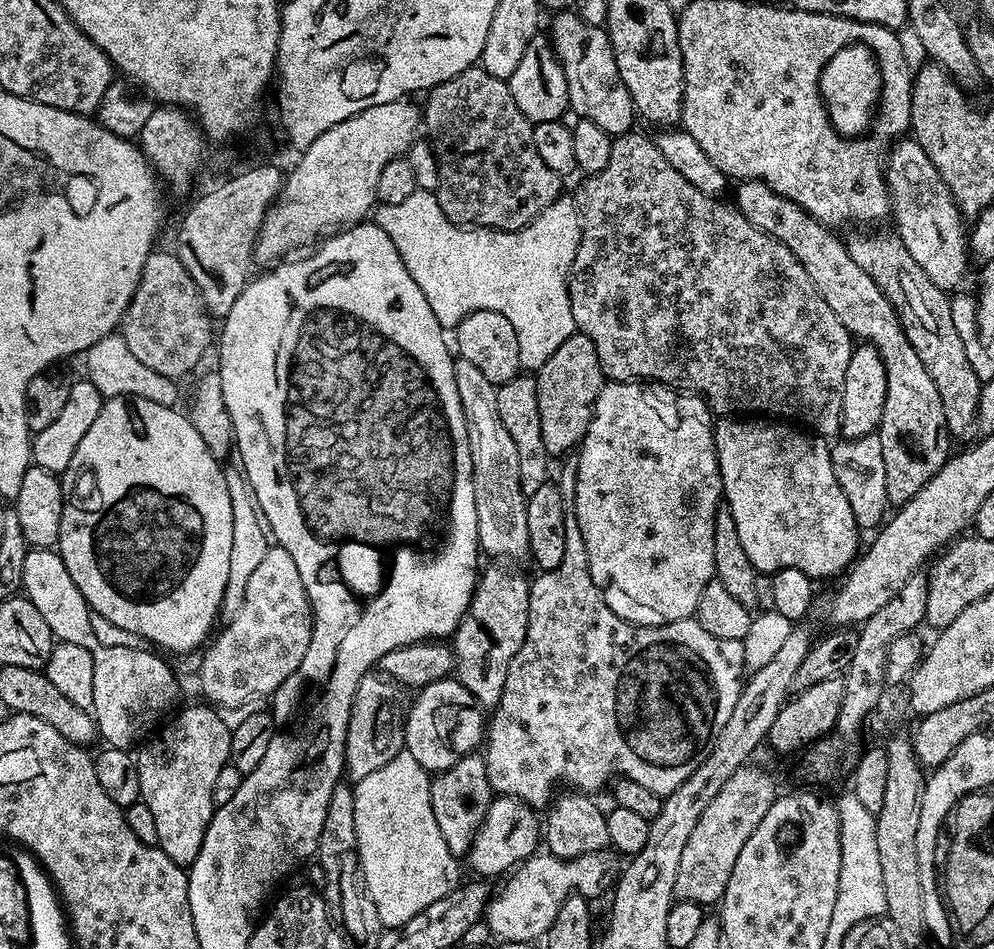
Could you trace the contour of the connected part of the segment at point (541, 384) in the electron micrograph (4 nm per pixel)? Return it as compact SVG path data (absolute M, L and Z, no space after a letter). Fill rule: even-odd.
M575 331L550 358L535 373L536 389L538 390L538 414L542 418L542 446L546 446L549 457L556 458L563 452L568 452L577 447L583 441L585 434L588 433L588 427L592 421L592 408L596 404L596 399L600 389L606 383L606 377L603 368L598 362L598 350L594 350L594 342L582 331Z

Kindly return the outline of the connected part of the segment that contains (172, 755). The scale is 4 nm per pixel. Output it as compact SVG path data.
M200 704L182 709L136 756L140 800L146 806L150 806L150 811L154 814L158 847L164 851L166 858L181 866L193 864L198 858L198 850L202 850L206 830L217 807L212 797L214 782L218 779L218 770L222 770L222 766L229 763L232 729L226 726L223 715L215 707Z

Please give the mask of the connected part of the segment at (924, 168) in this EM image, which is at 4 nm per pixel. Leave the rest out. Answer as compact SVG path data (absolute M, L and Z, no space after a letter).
M900 138L893 144L896 145L893 146L892 153L890 148L886 156L884 180L888 184L890 216L893 221L896 219L895 235L900 237L906 250L910 250L910 258L914 258L914 262L922 266L922 271L926 273L926 278L930 278L930 282L945 290L959 289L960 279L968 268L968 260L970 264L970 244L966 239L966 224L964 228L965 221L962 219L960 207L942 182L938 170L934 170L934 162L926 158L926 150L922 150L922 146L918 146L911 138Z

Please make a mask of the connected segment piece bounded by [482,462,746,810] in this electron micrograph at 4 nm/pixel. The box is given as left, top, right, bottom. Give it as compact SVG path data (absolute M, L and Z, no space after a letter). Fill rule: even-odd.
M568 462L561 470L558 487L562 494L562 510L566 514L566 551L562 554L562 562L558 562L554 570L540 572L537 580L531 581L526 642L522 642L522 650L518 650L518 654L514 654L514 662L510 662L510 670L506 674L506 690L502 690L502 698L491 713L490 723L486 728L486 747L482 752L486 762L486 778L493 793L525 800L530 807L537 810L543 809L553 799L557 791L556 784L562 783L563 780L568 783L565 785L569 789L596 794L604 783L607 785L613 778L621 776L625 780L638 782L638 786L646 786L646 790L650 790L655 796L669 796L674 790L678 790L678 786L682 786L682 782L686 782L686 778L690 778L690 774L694 774L694 770L698 770L698 766L702 766L702 762L706 762L706 758L710 758L710 750L714 750L714 742L718 734L722 734L722 726L726 726L726 718L730 718L730 710L734 710L734 702L738 702L740 697L742 681L746 676L745 645L739 640L719 640L714 638L714 634L706 634L706 630L702 630L695 618L655 626L641 626L618 618L618 614L614 614L614 610L610 610L610 606L604 601L604 593L596 587L588 569L590 558L586 554L582 526L578 526L576 517L575 463Z

